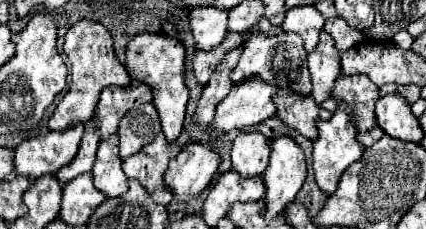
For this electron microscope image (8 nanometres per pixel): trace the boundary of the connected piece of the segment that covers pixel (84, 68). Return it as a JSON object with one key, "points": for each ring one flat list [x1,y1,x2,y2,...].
{"points":[[79,20,73,28,69,28,63,44,63,52,69,62,69,88,61,102,57,104,53,116,49,118,49,130,65,130,75,124,83,124,91,120,95,104,99,100,99,94,107,86,121,86,127,88,131,84,129,72,123,64,119,64,115,52,113,52,113,38,111,34,91,20]]}

